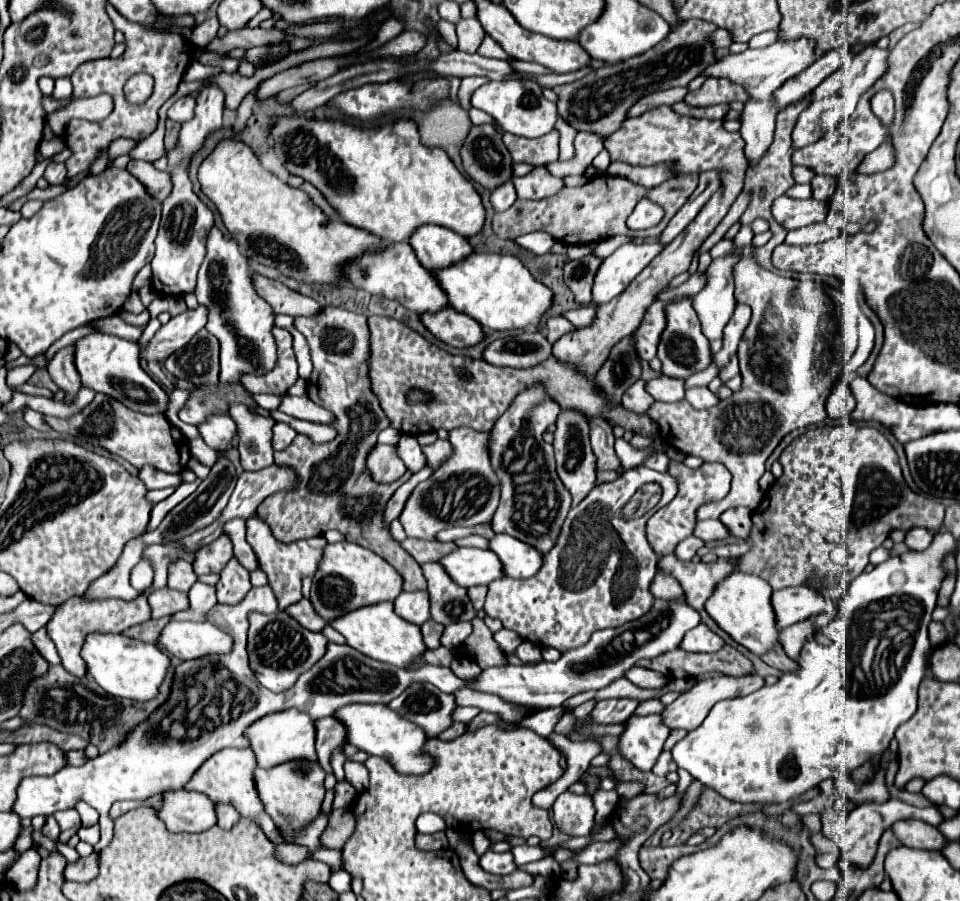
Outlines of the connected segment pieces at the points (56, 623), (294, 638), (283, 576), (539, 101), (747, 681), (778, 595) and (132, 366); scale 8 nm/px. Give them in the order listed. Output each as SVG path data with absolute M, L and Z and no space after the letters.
M140 595L138 599L126 603L120 599L102 599L102 601L84 601L80 597L72 597L68 601L64 601L62 605L58 605L56 613L52 615L52 619L48 621L48 635L50 639L56 643L56 649L62 657L62 665L64 669L68 669L72 675L76 677L86 677L86 667L84 667L84 659L80 655L80 647L84 645L84 639L90 633L120 633L132 625L144 623L150 619L150 607L144 595Z
M250 613L250 631L248 631L248 655L250 655L250 667L256 673L260 685L264 685L270 691L286 691L290 689L296 679L308 671L320 655L326 653L328 639L322 633L314 633L304 629L302 625L272 625L264 623L262 613Z
M258 517L248 519L246 525L248 525L248 543L252 545L252 549L258 557L260 569L268 575L270 587L274 589L278 603L280 603L280 611L282 611L284 607L302 599L302 593L300 593L302 577L316 573L316 567L320 565L320 559L324 555L326 539L324 537L310 537L310 539L296 541L296 543L278 543L270 531L270 527L264 521L260 521Z
M488 81L486 85L474 91L472 107L492 115L500 123L502 131L530 139L550 133L558 117L556 105L542 95L542 87L534 81Z
M714 675L714 677L708 677L708 679L702 679L698 681L690 691L686 691L684 695L680 695L672 705L668 705L662 713L664 717L664 723L670 727L670 729L686 729L686 731L692 731L696 729L704 719L706 715L710 713L710 709L722 701L722 699L732 699L732 697L740 697L740 695L748 695L748 693L754 693L758 691L760 687L764 687L764 677L760 675L746 675L746 677L728 677L728 675Z
M804 585L774 591L772 607L776 611L776 621L780 629L810 619L812 615L820 615L820 613L828 613L830 617L836 615L834 601L824 599L820 593Z
M92 333L76 341L76 369L82 377L82 385L90 387L98 393L106 393L118 401L122 401L128 409L140 411L146 415L166 413L170 397L168 393L140 367L140 349L138 343L108 335L108 333Z

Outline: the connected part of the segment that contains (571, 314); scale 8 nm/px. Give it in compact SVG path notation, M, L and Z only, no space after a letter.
M590 303L590 305L584 305L580 309L574 309L574 311L568 311L564 313L564 317L568 321L572 321L576 327L586 327L588 323L592 323L592 319L596 317L596 303Z

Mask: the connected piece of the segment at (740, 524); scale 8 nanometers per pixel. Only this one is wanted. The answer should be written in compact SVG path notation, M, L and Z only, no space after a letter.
M738 507L738 509L728 509L720 515L720 521L728 527L730 535L736 537L736 539L746 539L748 533L750 533L750 527L752 527L752 521L750 521L750 511L746 507Z

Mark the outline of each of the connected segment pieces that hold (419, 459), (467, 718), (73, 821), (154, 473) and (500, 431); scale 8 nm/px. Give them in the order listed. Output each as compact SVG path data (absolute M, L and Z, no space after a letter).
M402 435L400 441L398 441L398 449L400 449L398 453L400 453L400 459L404 461L406 469L410 469L412 473L416 473L416 471L422 469L422 465L424 465L424 453L422 453L416 437Z
M458 707L456 711L454 711L454 721L462 721L462 723L470 723L476 715L480 713L480 709L478 707Z
M72 809L72 811L58 811L54 817L56 817L56 821L58 821L58 825L60 825L62 831L80 827L80 815L78 815L76 809Z
M142 467L140 475L138 475L146 489L164 489L164 487L178 487L182 483L182 471L176 473L166 473L154 467Z
M530 387L520 393L510 409L496 421L488 439L490 463L500 479L500 505L494 513L492 527L496 533L506 533L530 543L540 553L548 553L556 545L560 527L564 525L572 503L568 489L556 477L552 445L542 439L542 433L548 425L556 423L558 415L560 407L544 393L544 389Z

